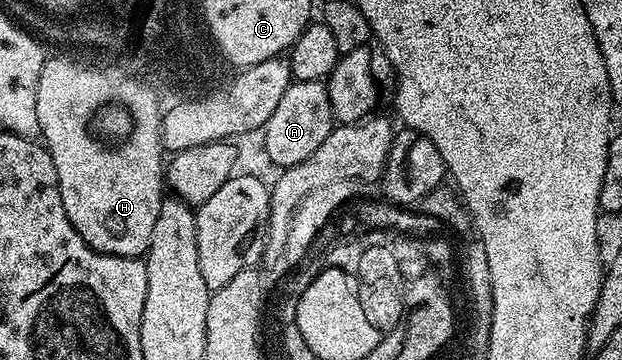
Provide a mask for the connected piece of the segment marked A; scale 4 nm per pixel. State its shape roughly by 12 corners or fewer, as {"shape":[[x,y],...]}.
{"shape":[[291,81],[261,137],[271,164],[308,160],[335,125],[326,82]]}

